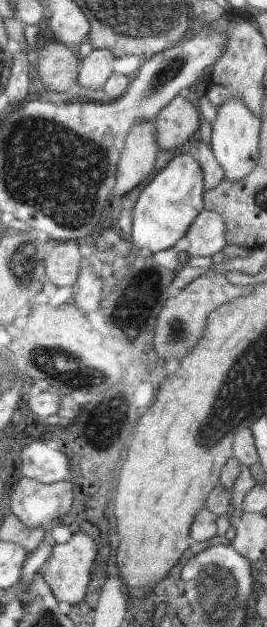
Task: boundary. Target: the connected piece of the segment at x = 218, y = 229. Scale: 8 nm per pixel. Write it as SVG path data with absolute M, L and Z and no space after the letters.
M204 208L186 232L185 237L190 243L186 254L212 257L228 245L225 235L225 222L219 212Z

